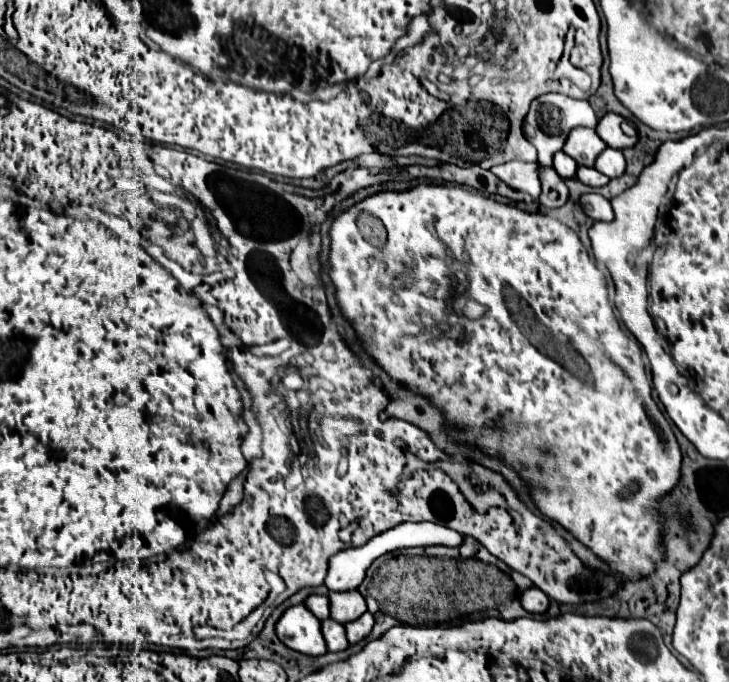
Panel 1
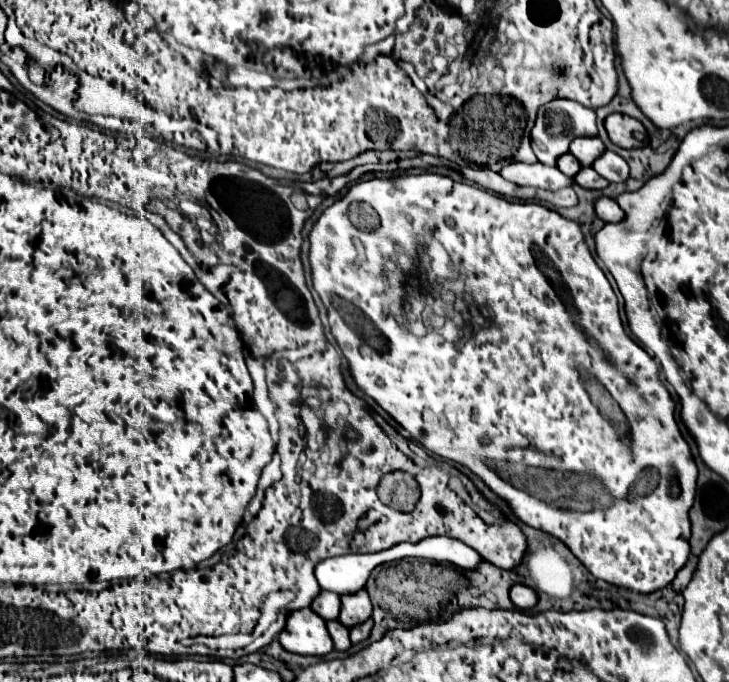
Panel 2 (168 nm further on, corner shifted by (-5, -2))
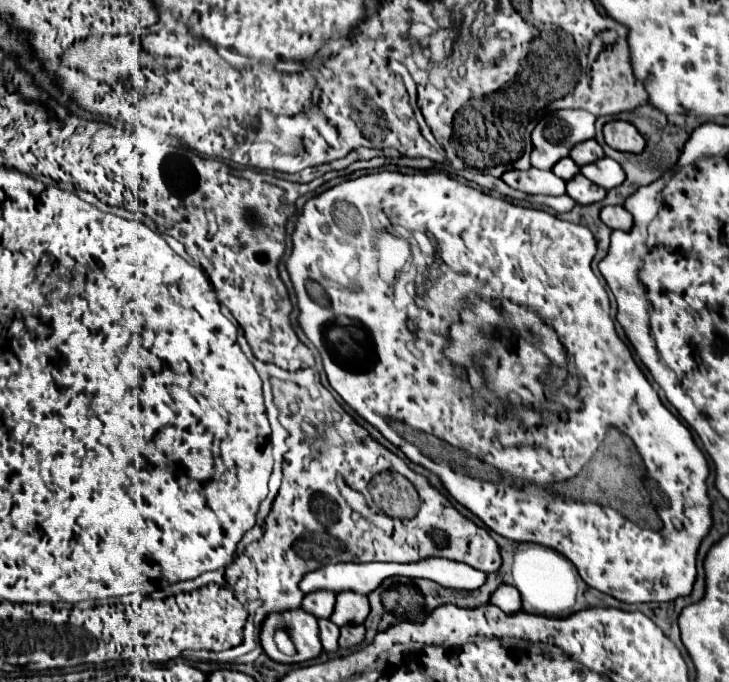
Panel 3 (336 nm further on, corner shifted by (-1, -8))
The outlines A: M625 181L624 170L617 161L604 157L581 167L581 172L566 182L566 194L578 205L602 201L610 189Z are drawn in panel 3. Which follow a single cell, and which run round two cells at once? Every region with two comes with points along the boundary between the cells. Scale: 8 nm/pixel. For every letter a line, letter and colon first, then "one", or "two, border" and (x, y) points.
A: two, border (580, 172), (595, 184), (601, 186), (606, 192)

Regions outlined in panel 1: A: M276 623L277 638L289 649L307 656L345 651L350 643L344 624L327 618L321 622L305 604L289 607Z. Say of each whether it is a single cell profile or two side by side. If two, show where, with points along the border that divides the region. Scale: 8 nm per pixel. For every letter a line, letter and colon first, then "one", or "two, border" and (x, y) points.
A: two, border (322, 622), (320, 624), (321, 634), (328, 651)

